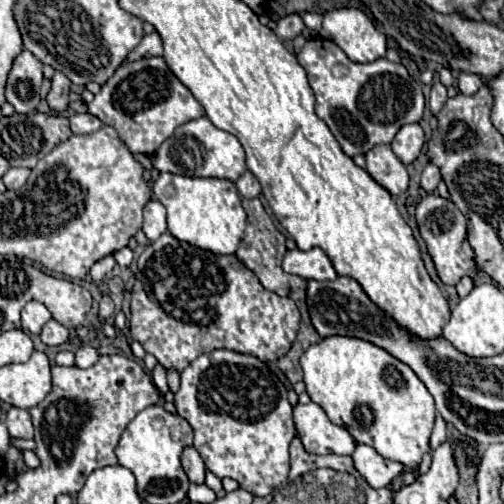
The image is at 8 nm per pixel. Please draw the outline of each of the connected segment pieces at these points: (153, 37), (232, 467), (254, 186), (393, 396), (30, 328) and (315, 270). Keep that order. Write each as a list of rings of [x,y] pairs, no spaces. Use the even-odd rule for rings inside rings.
[[[156,32],[144,36],[142,42],[126,56],[126,62],[134,62],[140,58],[152,58],[152,56],[162,56],[162,40]]]
[[[214,350],[198,356],[184,372],[174,406],[194,430],[194,448],[218,478],[232,478],[252,496],[268,496],[288,478],[288,446],[296,436],[284,384],[254,356]]]
[[[244,172],[238,180],[236,180],[236,188],[240,192],[242,198],[256,198],[260,194],[260,182],[254,178],[252,172]]]
[[[328,336],[318,344],[312,344],[302,354],[300,366],[308,396],[312,402],[322,406],[334,424],[344,426],[358,444],[372,446],[380,456],[396,460],[410,470],[418,468],[422,456],[430,452],[430,432],[434,426],[436,408],[424,382],[406,364],[370,342],[346,336]]]
[[[30,300],[24,310],[22,310],[22,330],[26,334],[38,334],[42,330],[42,324],[46,324],[46,320],[50,320],[52,314],[48,312],[48,308],[38,302],[38,300]]]
[[[298,248],[288,250],[284,254],[282,268],[288,274],[296,274],[306,280],[336,280],[338,278],[330,258],[320,248],[312,248],[308,252],[302,252]]]

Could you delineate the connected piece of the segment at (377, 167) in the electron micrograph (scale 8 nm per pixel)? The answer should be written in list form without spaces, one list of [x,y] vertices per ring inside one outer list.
[[[386,144],[374,146],[366,152],[366,172],[392,196],[400,196],[408,188],[406,166]]]

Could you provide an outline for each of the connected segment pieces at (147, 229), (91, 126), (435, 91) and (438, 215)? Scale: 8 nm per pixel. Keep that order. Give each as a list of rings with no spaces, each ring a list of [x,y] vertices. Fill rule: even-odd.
[[[150,200],[144,206],[144,224],[142,230],[150,242],[158,240],[168,228],[166,228],[166,208],[158,204],[158,200]]]
[[[74,114],[70,116],[70,128],[74,134],[90,134],[100,130],[104,124],[92,114]]]
[[[434,80],[434,84],[432,84],[432,92],[430,92],[430,100],[428,100],[428,108],[430,108],[430,112],[436,116],[436,114],[442,110],[442,106],[446,104],[446,100],[448,100],[448,96],[446,96],[446,88],[440,84],[440,80]]]
[[[430,194],[426,196],[418,208],[416,208],[416,222],[418,222],[418,230],[422,240],[426,242],[428,254],[432,256],[432,262],[436,266],[436,272],[440,276],[440,280],[444,284],[456,284],[462,276],[476,276],[478,268],[472,260],[474,252],[468,244],[468,234],[466,234],[466,218],[462,216],[462,212],[458,212],[458,208],[454,208],[452,200],[440,198],[438,194]]]

